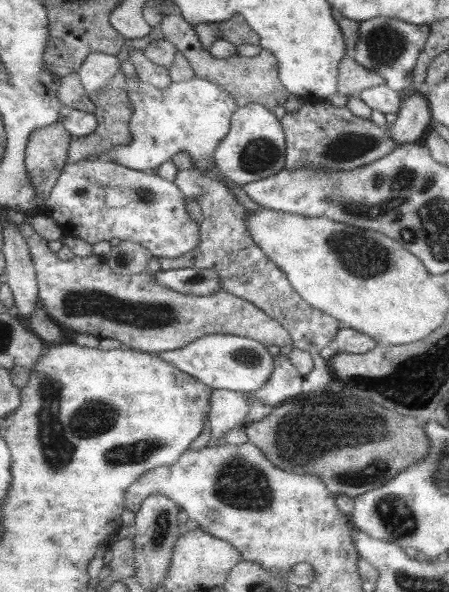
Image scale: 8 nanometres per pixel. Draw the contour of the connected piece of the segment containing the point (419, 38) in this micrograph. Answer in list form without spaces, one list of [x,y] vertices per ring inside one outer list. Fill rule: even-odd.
[[[374,17],[359,22],[359,25],[359,39],[352,59],[369,71],[378,73],[385,80],[384,84],[395,91],[402,92],[410,87],[410,75],[428,40],[430,26],[418,26],[402,19],[384,17]]]

